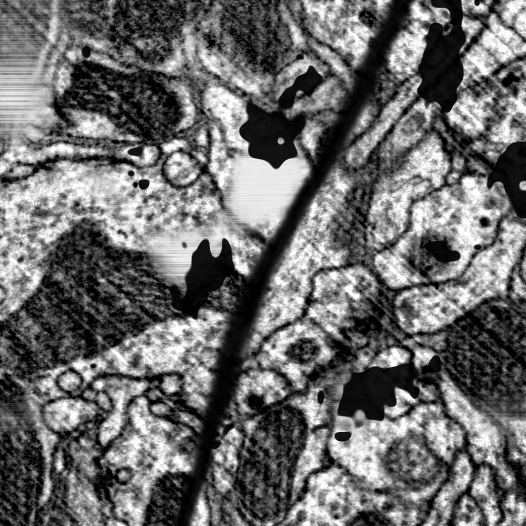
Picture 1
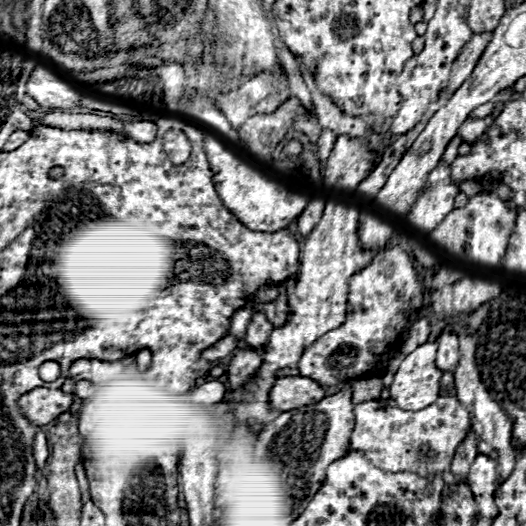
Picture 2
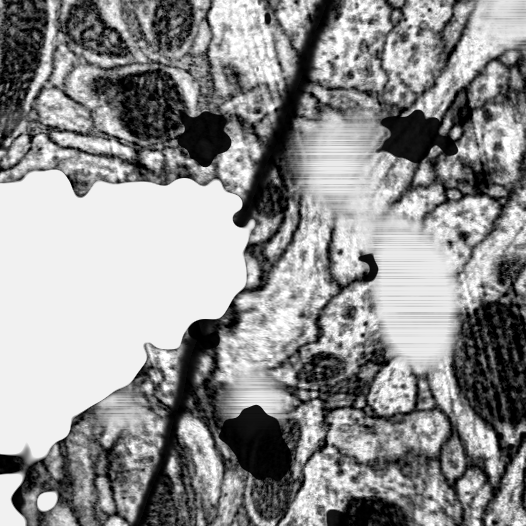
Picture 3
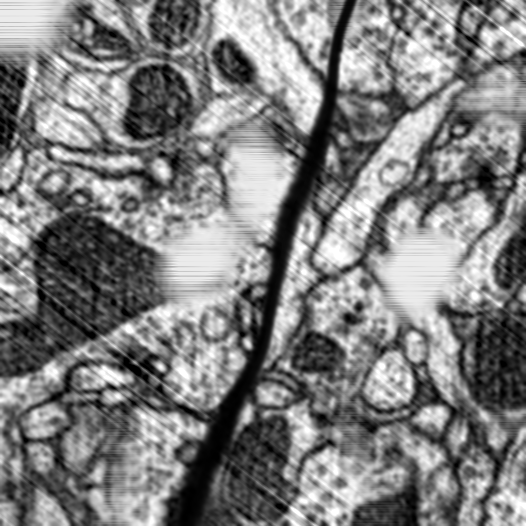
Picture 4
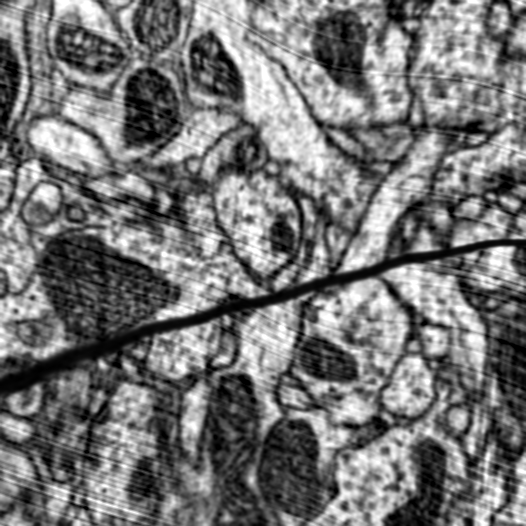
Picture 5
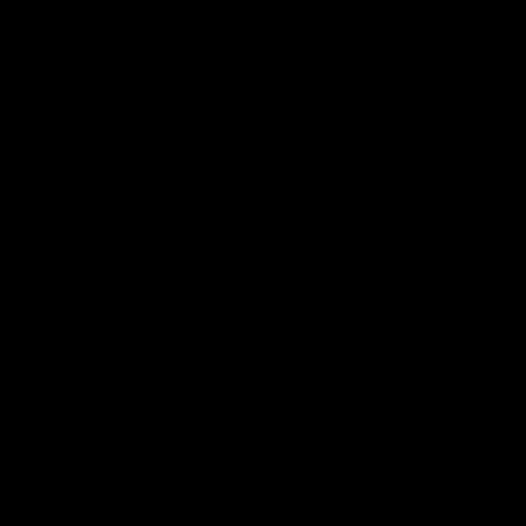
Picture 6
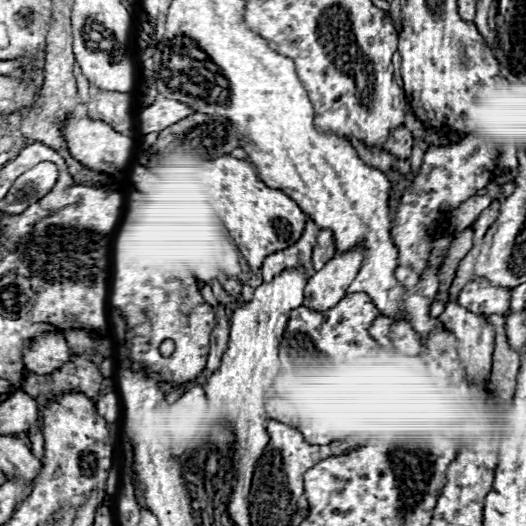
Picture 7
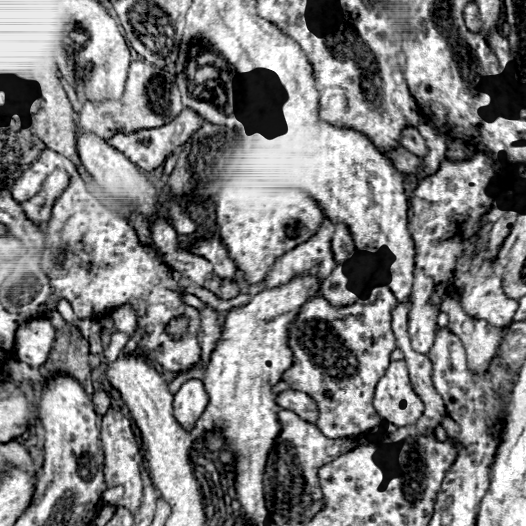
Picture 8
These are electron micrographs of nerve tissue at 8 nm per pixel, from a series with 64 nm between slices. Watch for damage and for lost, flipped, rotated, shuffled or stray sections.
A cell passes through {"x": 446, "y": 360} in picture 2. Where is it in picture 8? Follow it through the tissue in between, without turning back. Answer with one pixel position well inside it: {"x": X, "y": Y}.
{"x": 422, "y": 321}

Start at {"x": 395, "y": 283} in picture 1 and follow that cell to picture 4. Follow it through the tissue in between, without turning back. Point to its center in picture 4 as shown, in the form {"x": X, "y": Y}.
{"x": 453, "y": 226}

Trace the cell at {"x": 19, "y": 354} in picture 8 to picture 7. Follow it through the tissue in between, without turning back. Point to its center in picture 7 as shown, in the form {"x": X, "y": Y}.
{"x": 49, "y": 352}

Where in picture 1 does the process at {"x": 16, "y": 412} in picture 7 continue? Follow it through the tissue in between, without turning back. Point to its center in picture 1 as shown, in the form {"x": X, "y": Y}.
{"x": 64, "y": 416}

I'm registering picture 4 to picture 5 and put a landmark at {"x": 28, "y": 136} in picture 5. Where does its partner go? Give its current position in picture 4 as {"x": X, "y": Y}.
{"x": 36, "y": 123}

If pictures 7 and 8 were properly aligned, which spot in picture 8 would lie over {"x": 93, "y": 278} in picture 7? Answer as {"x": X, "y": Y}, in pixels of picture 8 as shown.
{"x": 88, "y": 279}

